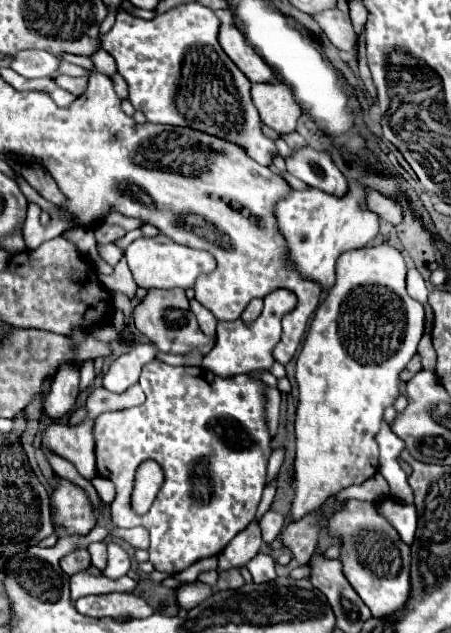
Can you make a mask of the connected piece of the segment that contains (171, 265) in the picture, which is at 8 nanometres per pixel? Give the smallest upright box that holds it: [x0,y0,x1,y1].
[125,233,217,289]

